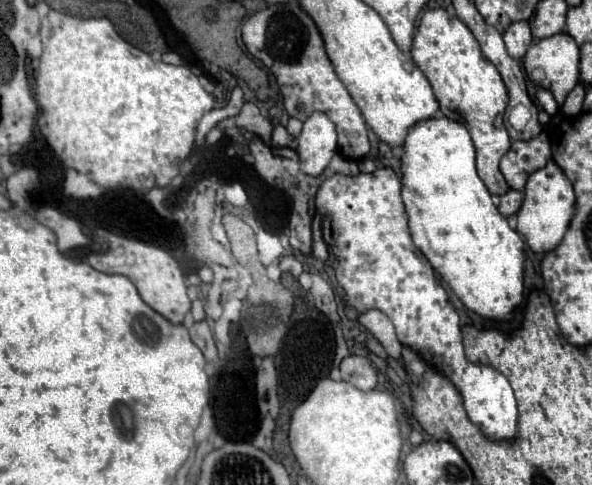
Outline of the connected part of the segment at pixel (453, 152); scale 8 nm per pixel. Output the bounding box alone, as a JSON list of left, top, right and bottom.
[401,119,525,321]

